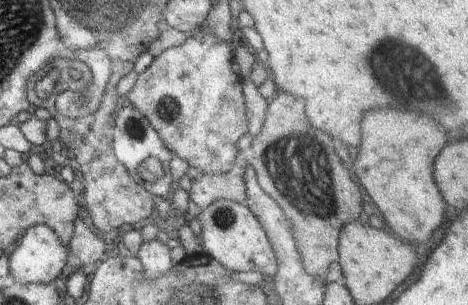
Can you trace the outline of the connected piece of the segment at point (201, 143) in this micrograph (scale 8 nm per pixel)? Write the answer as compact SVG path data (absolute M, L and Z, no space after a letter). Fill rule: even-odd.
M198 30L189 33L183 44L165 49L155 57L149 67L136 76L134 86L126 95L131 106L155 129L169 152L185 160L189 166L203 171L203 174L229 171L239 152L237 141L248 131L241 75L233 71L233 62L231 43L211 31Z

